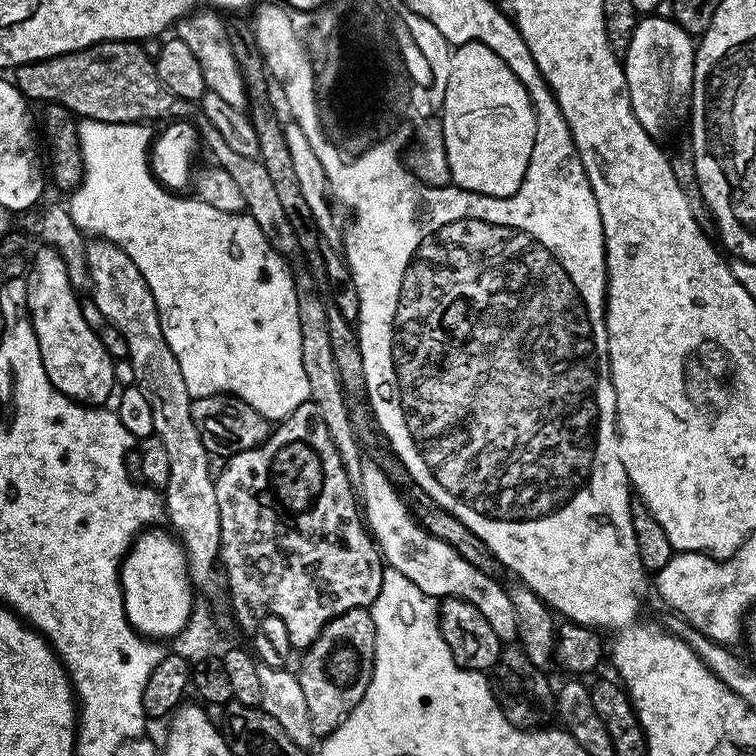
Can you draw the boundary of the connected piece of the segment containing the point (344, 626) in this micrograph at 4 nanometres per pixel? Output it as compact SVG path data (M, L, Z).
M355 608L335 616L303 653L298 675L310 709L310 726L317 738L329 736L348 717L350 710L362 702L366 686L370 686L375 653L376 631L368 608Z

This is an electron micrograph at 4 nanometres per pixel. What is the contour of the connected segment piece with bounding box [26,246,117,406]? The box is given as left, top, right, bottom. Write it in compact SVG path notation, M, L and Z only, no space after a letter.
M37 247L36 257L26 272L28 281L28 311L38 338L38 350L46 366L48 381L64 396L89 406L104 406L108 395L117 387L112 355L90 330L82 318L81 301L68 277L66 262L54 248Z

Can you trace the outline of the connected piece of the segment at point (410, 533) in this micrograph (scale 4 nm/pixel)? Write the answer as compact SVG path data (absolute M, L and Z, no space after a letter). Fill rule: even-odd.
M371 462L365 463L364 473L358 481L358 492L362 497L362 515L366 527L372 533L380 555L387 567L398 570L418 586L427 596L447 598L457 596L459 600L470 602L482 610L482 618L490 622L494 634L502 642L517 639L518 618L514 614L514 604L508 597L508 588L500 585L497 577L488 576L478 566L470 566L454 546L434 538L412 514L411 507L400 497L400 492L380 473L380 468Z

